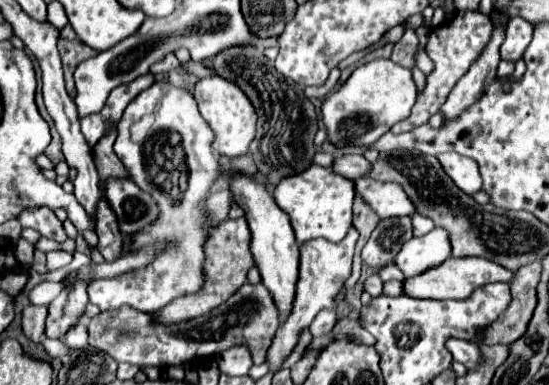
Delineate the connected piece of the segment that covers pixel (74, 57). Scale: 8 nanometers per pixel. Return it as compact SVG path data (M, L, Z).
M60 39L60 41L58 41L58 51L60 51L60 57L62 57L66 89L68 89L68 93L70 93L72 97L76 95L76 87L74 87L74 69L76 69L78 63L82 63L82 61L86 59L86 49L90 49L90 47L84 45L80 39L74 39L74 41Z

